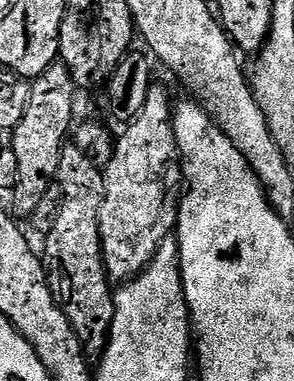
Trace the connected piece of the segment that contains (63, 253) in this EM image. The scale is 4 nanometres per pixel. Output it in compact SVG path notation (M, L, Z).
M71 142L64 147L61 154L57 184L63 190L63 205L57 214L57 222L53 222L53 230L46 233L47 245L44 246L43 252L41 248L41 259L44 268L47 269L47 281L53 298L63 307L63 313L69 318L77 338L81 338L88 357L99 358L107 348L107 339L111 337L115 313L113 284L103 261L103 243L99 229L101 202L105 198L103 173L93 162L89 162L89 158L85 158L85 154L81 154L81 150L75 143Z

